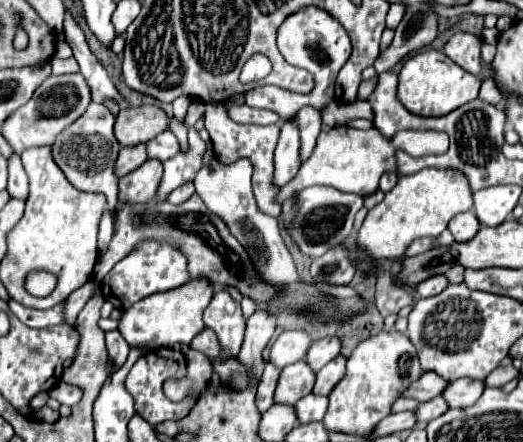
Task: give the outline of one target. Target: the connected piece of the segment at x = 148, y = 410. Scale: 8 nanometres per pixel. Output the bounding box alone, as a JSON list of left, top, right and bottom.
[125,349,191,425]

